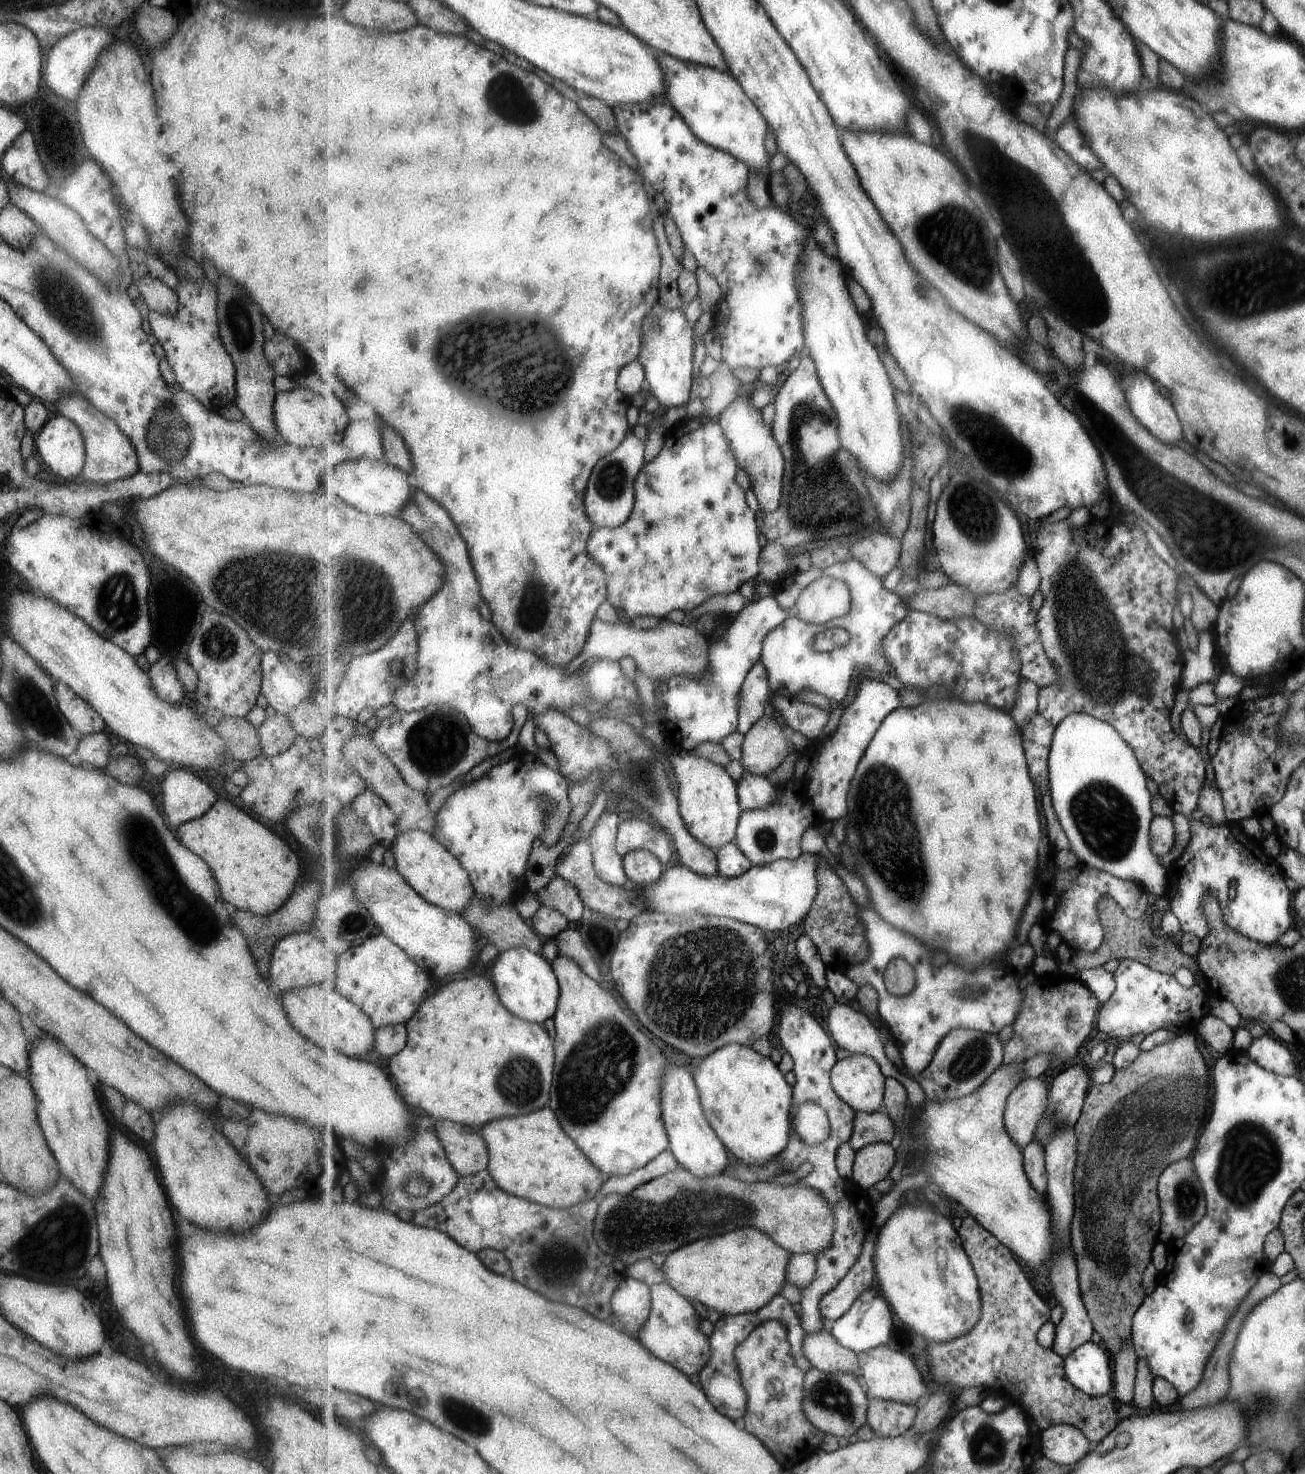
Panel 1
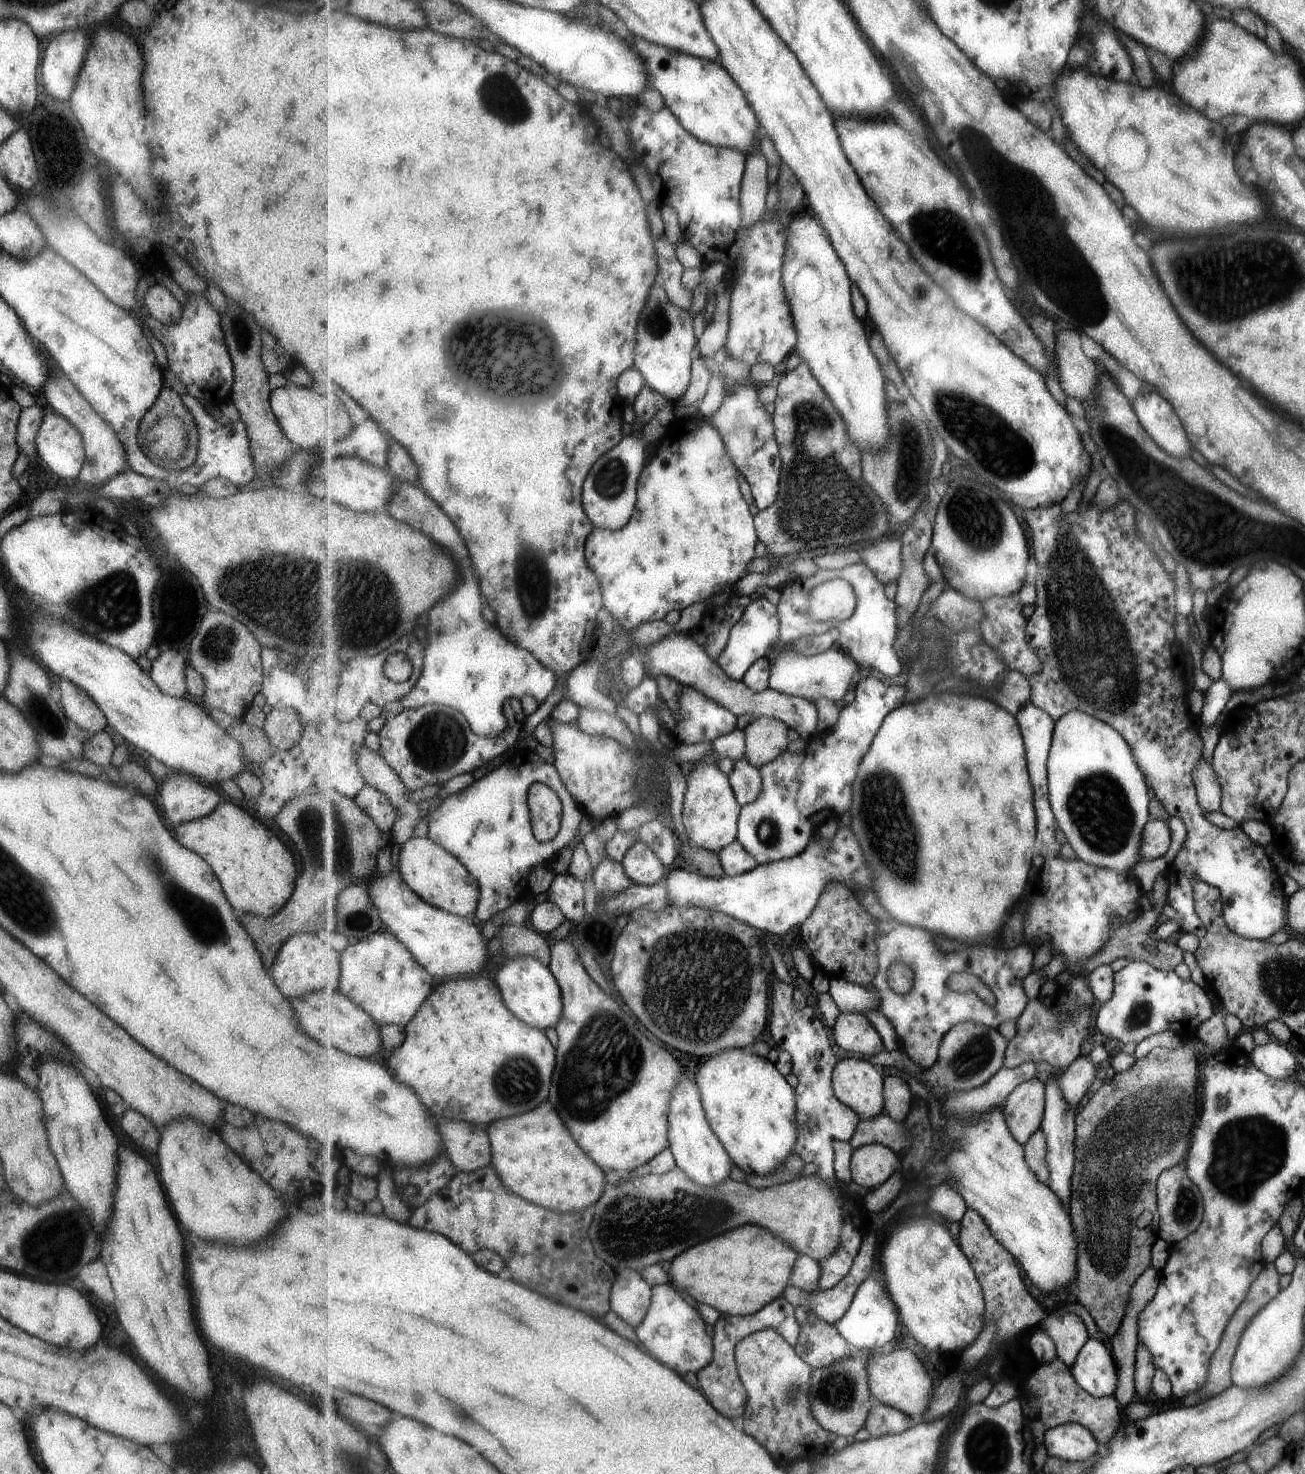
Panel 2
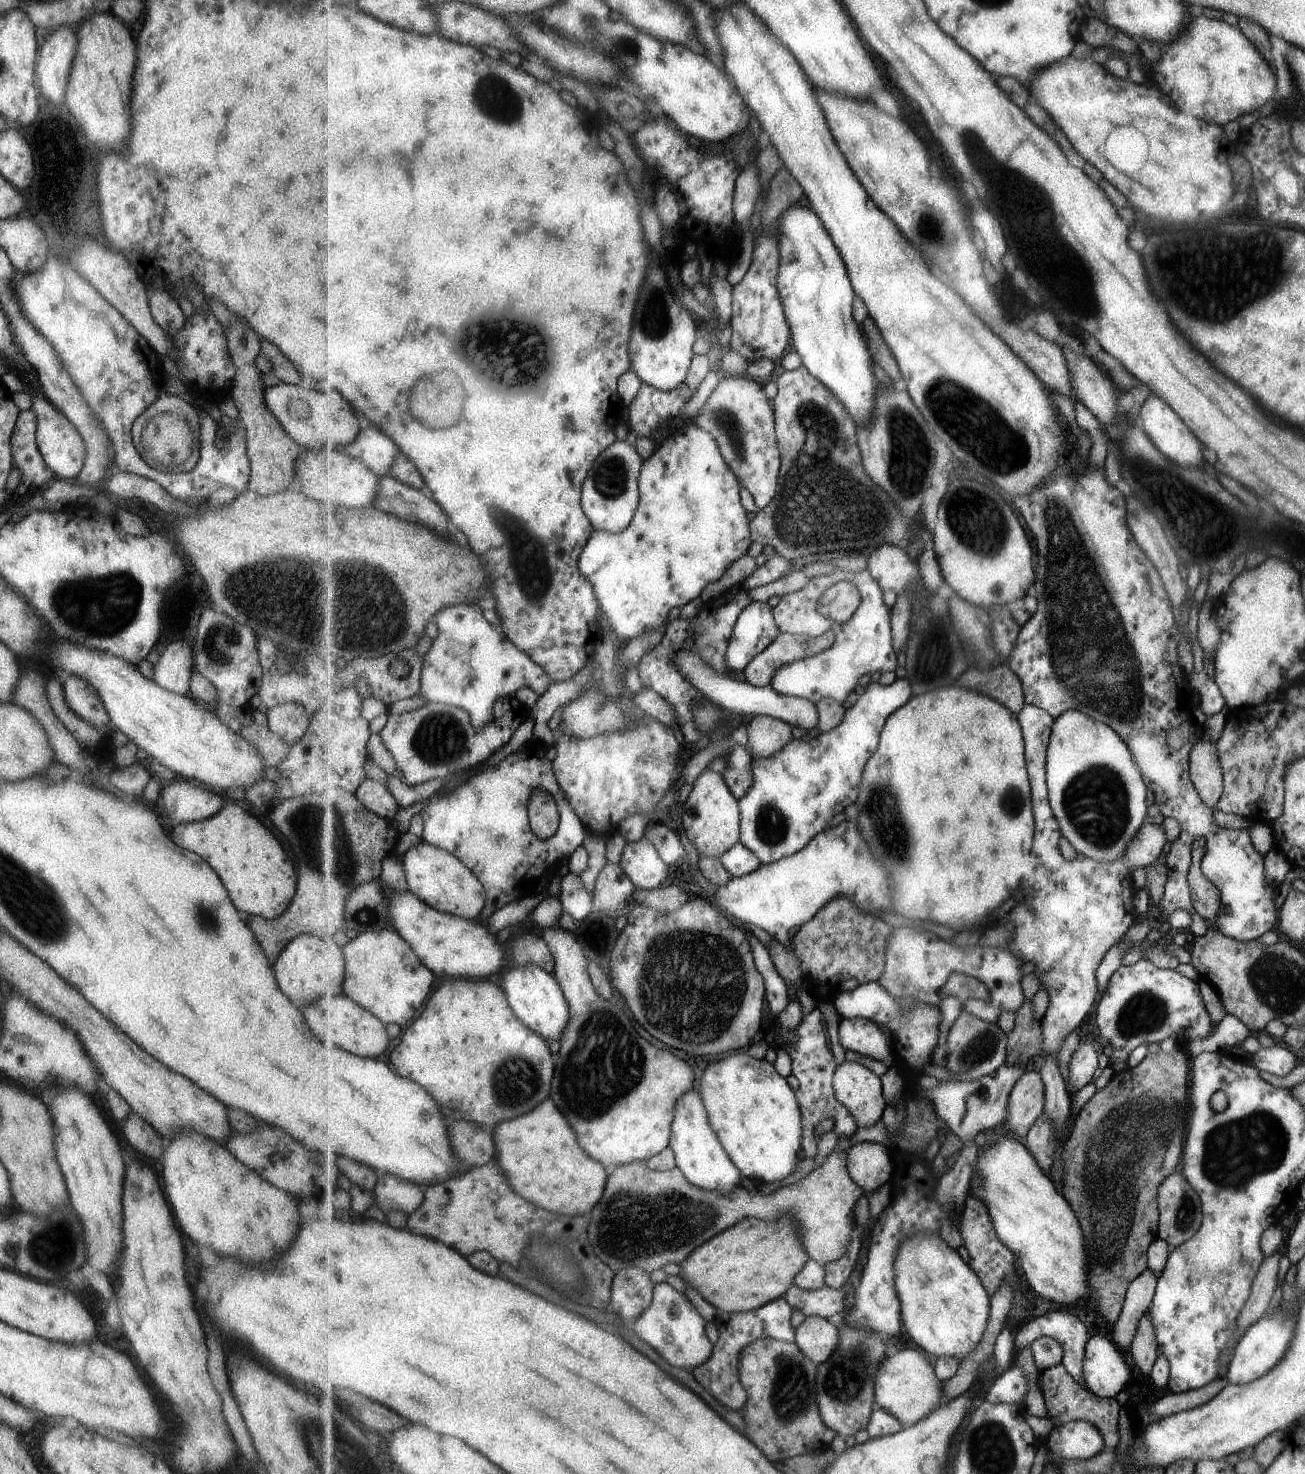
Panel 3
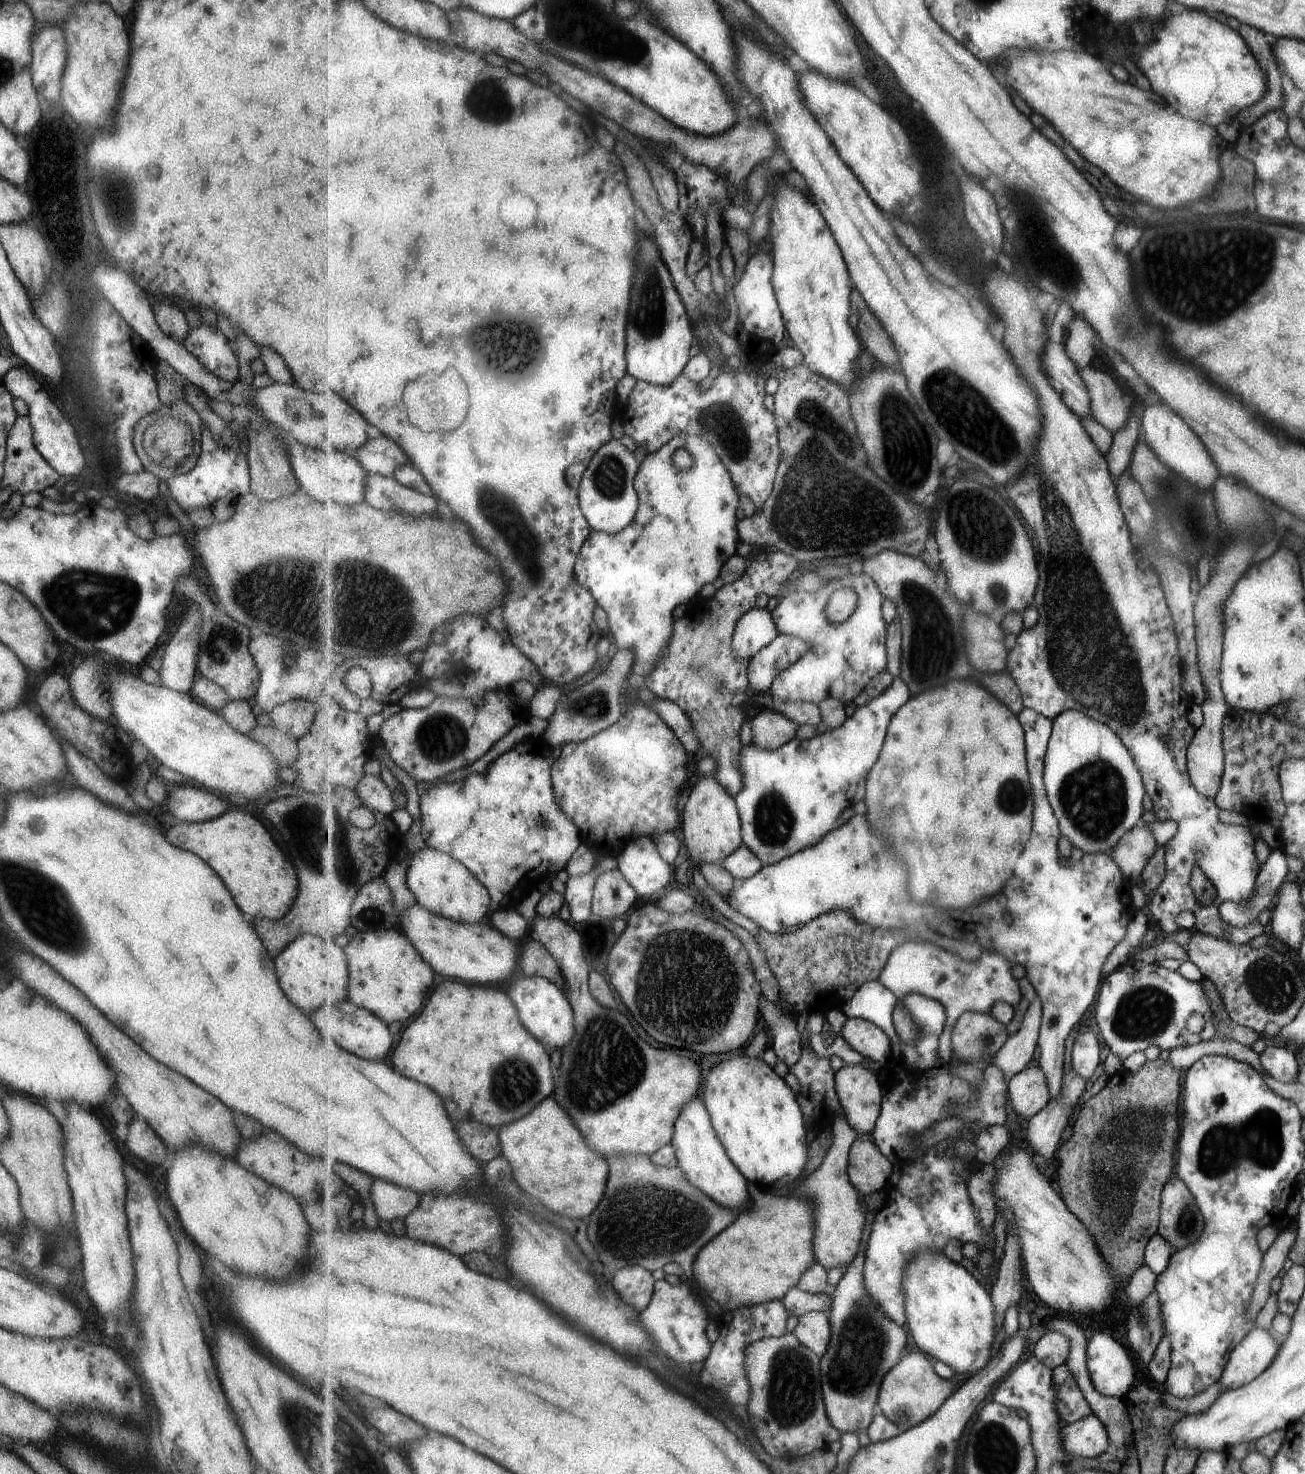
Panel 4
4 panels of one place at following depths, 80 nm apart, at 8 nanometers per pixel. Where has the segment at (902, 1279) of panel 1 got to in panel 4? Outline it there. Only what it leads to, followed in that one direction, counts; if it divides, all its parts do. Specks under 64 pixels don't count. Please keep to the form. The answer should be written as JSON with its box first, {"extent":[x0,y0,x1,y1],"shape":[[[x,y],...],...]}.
{"extent":[903,1251,997,1375],"shape":[[[919,1251],[907,1265],[903,1288],[908,1329],[921,1351],[949,1365],[957,1374],[967,1372],[973,1375],[993,1360],[991,1350],[997,1334],[995,1303],[992,1294],[981,1286],[981,1282],[969,1270],[951,1262],[943,1251]]]}

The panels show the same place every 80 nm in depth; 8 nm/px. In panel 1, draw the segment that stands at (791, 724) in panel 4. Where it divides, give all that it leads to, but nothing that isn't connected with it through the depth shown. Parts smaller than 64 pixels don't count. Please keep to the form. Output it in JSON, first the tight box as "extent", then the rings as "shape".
{"extent":[741,710,789,775],"shape":[[[771,710],[745,735],[741,760],[745,770],[770,775],[789,756],[789,732]]]}

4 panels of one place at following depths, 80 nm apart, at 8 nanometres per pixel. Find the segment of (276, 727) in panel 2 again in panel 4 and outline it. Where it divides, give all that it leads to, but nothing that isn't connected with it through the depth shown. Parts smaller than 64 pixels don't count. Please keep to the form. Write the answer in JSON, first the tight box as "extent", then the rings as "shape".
{"extent":[270,699,318,739],"shape":[[[293,699],[275,705],[270,712],[271,726],[298,739],[314,721],[318,704],[303,699]]]}

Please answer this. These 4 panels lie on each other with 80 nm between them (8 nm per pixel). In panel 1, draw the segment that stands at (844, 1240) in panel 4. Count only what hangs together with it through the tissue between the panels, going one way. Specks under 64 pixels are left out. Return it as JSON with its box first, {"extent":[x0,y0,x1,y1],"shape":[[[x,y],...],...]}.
{"extent":[595,1164,834,1266],"shape":[[[680,1164],[675,1170],[639,1185],[629,1195],[610,1194],[599,1203],[595,1238],[605,1254],[611,1254],[626,1266],[633,1266],[635,1262],[653,1258],[657,1254],[667,1257],[671,1252],[678,1251],[695,1240],[727,1234],[745,1226],[765,1231],[780,1247],[793,1254],[821,1253],[834,1242],[834,1210],[815,1187],[799,1180],[792,1185],[751,1184],[730,1176],[729,1173],[699,1178]]]}

